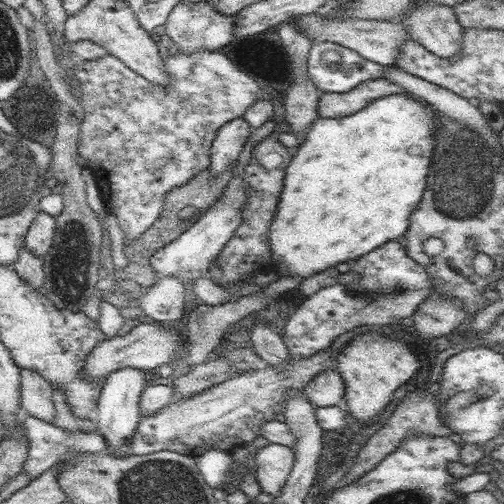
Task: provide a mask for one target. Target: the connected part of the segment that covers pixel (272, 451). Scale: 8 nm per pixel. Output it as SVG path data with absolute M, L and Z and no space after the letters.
M269 443L256 453L255 478L261 486L261 492L270 494L275 502L292 472L294 460L292 448L282 444Z

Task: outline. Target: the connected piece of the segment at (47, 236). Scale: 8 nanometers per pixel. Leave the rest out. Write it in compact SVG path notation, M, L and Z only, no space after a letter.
M38 211L36 219L28 227L26 233L26 244L32 254L44 258L48 249L52 247L56 232L56 220L46 212Z

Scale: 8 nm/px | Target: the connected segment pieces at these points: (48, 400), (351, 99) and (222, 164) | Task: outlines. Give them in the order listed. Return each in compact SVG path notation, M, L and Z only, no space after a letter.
M21 369L20 407L23 415L36 416L44 422L54 423L53 385L37 372Z
M380 77L352 88L346 93L320 93L318 114L324 118L341 118L351 116L363 110L370 102L390 95L405 95L408 98L421 103L431 105L425 100L409 94L402 86Z
M242 117L220 127L210 156L209 169L212 170L214 178L220 176L224 170L228 170L228 166L237 162L238 156L244 150L245 143L248 141L252 130L252 126Z

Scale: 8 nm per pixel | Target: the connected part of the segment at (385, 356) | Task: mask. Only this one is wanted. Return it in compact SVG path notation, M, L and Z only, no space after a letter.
M374 331L358 334L338 352L336 369L345 382L346 413L350 412L356 422L366 422L384 411L392 400L392 394L420 368L417 355L404 341L385 339L384 335Z

